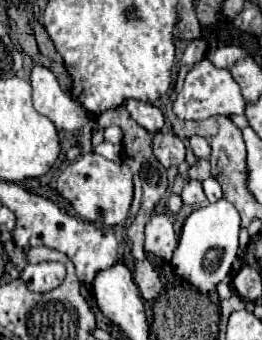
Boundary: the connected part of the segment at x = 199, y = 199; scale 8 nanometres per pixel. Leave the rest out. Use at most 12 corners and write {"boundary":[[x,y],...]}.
{"boundary":[[189,180],[181,192],[183,204],[205,204],[201,182]]}

